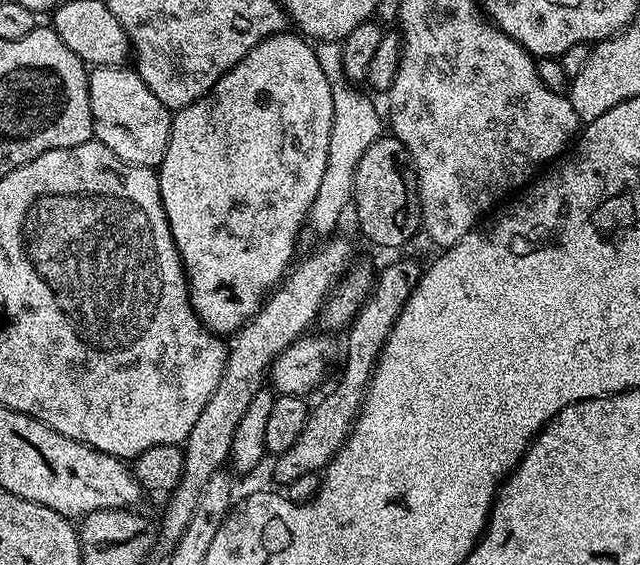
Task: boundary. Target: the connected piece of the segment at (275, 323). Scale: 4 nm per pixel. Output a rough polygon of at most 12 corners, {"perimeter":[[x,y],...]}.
{"perimeter":[[337,237],[298,261],[236,331],[183,443],[159,542],[187,532],[279,352],[354,261]]}

